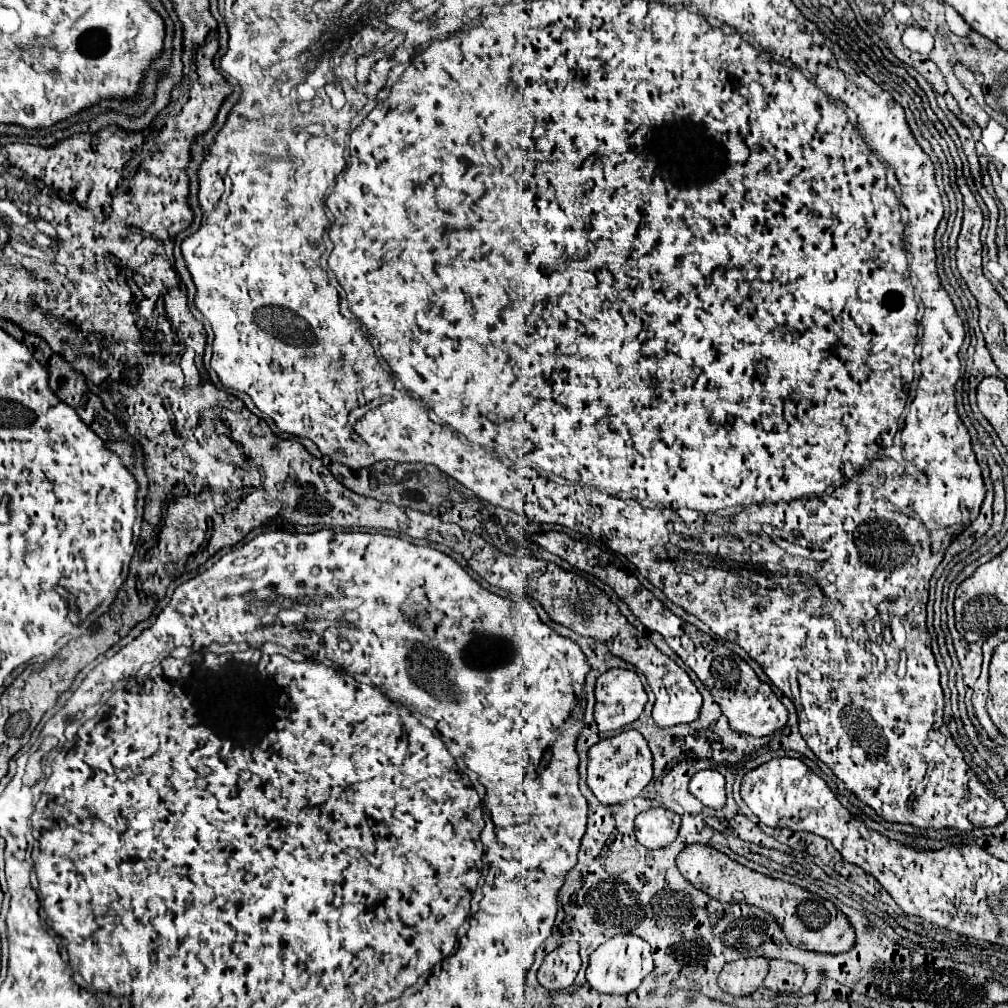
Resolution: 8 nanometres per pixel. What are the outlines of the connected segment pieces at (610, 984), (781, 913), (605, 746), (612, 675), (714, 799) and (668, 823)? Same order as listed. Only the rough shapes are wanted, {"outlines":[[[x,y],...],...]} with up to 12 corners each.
{"outlines":[[[619,934],[589,956],[587,980],[629,994],[653,970],[651,946]],[[691,844],[677,868],[697,890],[769,912],[787,940],[841,954],[853,926],[829,900]],[[625,730],[589,750],[587,786],[601,804],[639,796],[653,756]],[[611,668],[595,684],[601,732],[635,722],[647,702],[637,672]],[[699,770],[689,792],[709,808],[725,806],[725,778]],[[651,808],[635,818],[635,836],[649,850],[677,838],[679,816]]]}

